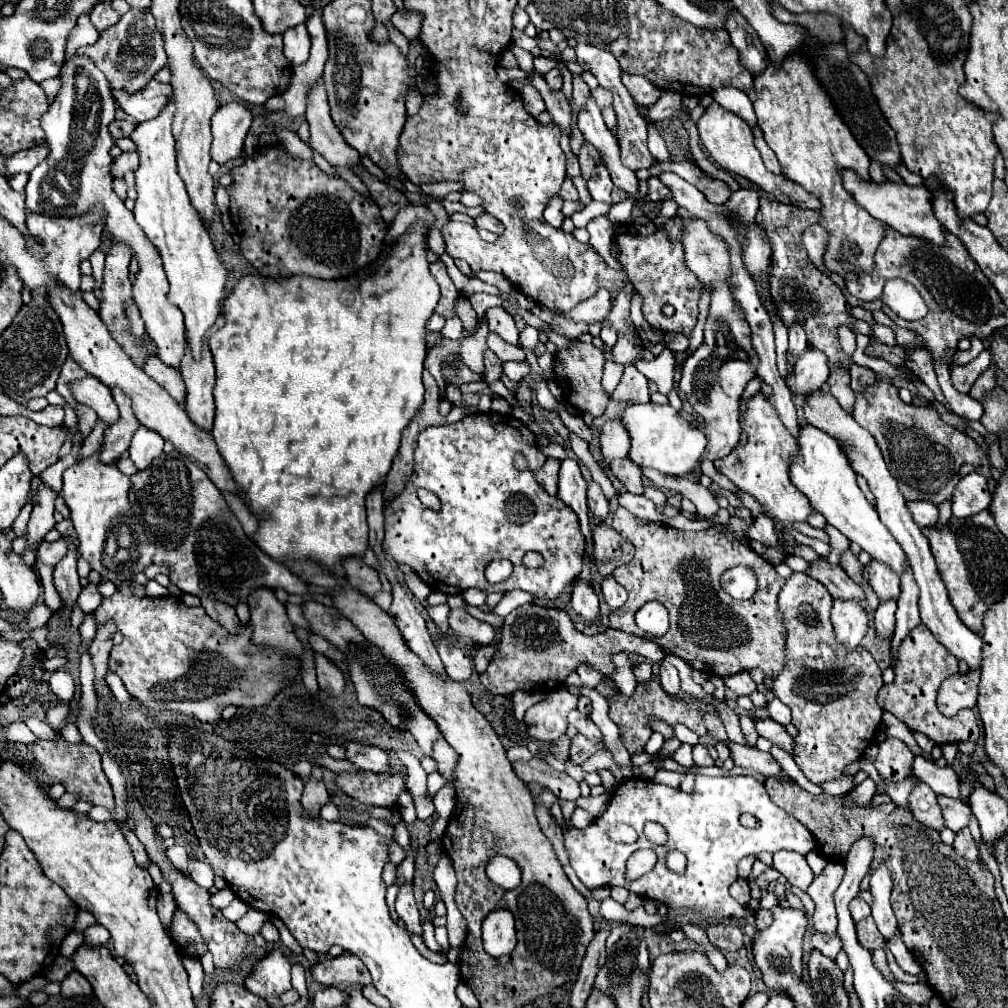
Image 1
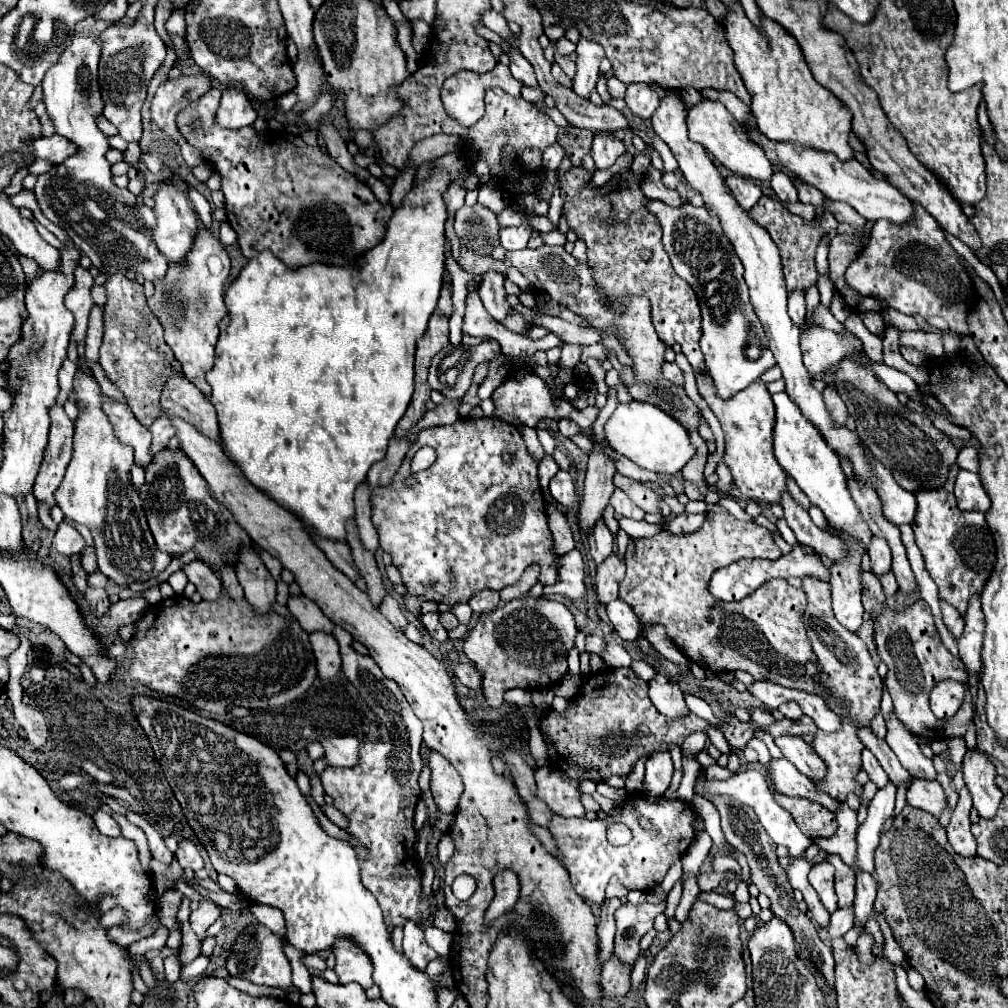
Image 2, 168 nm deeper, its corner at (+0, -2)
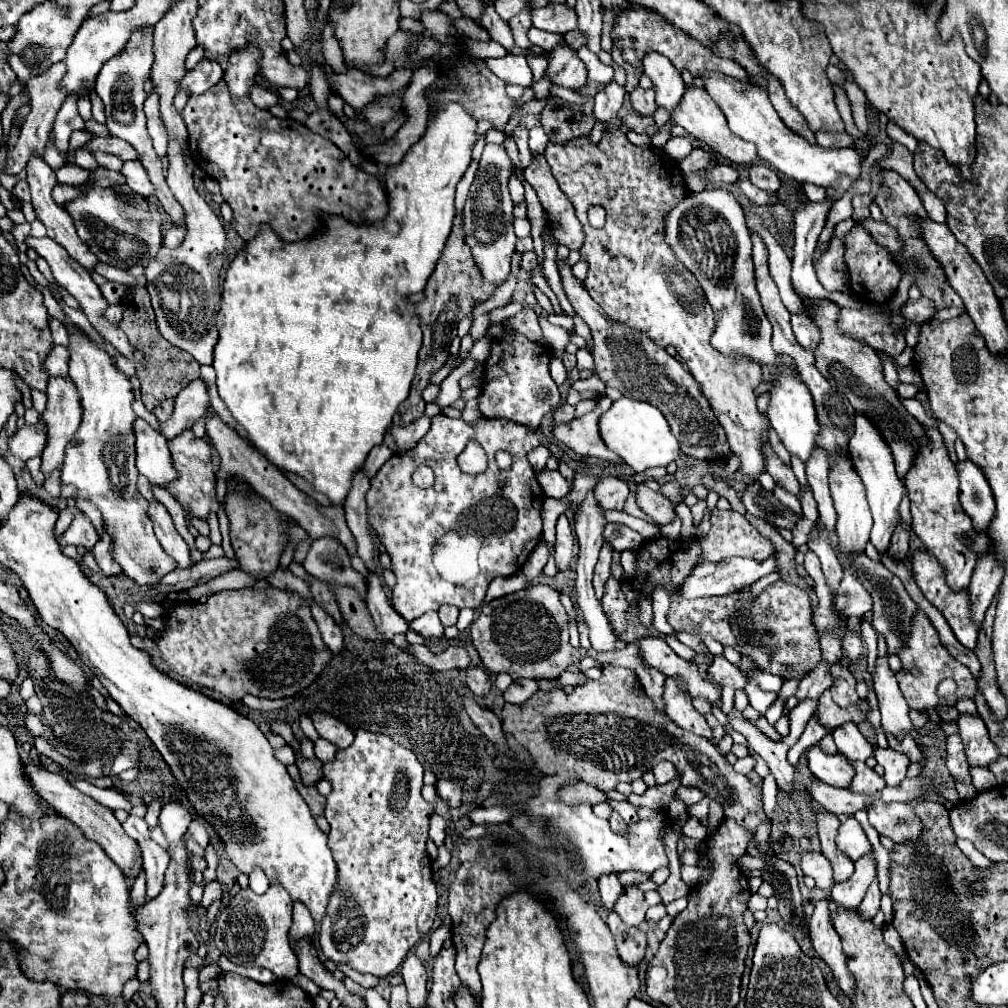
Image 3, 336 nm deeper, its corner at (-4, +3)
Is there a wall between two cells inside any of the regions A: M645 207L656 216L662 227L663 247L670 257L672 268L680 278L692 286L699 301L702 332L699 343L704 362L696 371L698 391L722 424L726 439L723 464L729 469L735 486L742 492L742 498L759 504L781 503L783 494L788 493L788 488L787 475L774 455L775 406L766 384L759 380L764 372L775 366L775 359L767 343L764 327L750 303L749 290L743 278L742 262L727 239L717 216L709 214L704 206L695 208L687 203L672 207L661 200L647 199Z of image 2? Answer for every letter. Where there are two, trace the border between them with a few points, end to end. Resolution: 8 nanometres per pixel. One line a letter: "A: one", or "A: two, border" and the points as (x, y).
A: two, border (697, 376), (706, 376), (713, 384), (716, 394), (722, 399), (759, 380)

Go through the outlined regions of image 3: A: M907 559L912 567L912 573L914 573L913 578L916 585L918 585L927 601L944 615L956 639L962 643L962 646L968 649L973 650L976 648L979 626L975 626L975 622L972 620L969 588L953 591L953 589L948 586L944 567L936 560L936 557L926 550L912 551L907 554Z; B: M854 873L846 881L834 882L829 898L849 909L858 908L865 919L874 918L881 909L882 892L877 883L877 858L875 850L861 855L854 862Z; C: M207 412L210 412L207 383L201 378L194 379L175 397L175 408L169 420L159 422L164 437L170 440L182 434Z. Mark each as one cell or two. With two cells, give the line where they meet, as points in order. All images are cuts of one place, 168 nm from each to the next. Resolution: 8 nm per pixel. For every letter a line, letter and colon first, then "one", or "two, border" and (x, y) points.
A: one
B: two, border (876, 880), (867, 887), (858, 907)
C: one

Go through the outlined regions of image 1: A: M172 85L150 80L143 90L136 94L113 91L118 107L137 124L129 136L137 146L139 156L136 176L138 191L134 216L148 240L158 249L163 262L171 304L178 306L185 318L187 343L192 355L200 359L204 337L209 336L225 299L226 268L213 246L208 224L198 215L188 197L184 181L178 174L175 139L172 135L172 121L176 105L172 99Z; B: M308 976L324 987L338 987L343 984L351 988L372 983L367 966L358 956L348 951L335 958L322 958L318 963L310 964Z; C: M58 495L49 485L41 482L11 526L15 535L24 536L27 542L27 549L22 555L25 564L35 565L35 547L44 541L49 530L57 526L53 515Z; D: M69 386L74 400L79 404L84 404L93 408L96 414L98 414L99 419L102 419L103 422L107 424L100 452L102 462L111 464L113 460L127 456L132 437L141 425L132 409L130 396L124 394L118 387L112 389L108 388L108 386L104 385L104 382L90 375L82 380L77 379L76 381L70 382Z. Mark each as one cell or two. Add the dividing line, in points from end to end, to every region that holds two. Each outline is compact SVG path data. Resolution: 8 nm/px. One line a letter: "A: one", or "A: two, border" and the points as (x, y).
A: two, border (171, 99), (158, 115), (139, 123)
B: one
C: two, border (30, 498), (32, 508), (26, 525), (25, 537)
D: two, border (111, 389), (110, 392), (117, 405), (119, 416), (115, 422), (107, 425)

